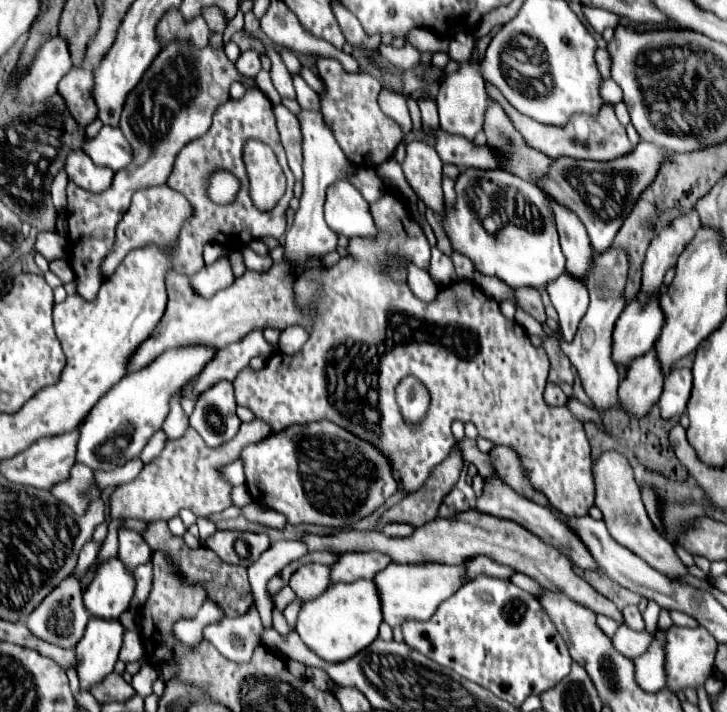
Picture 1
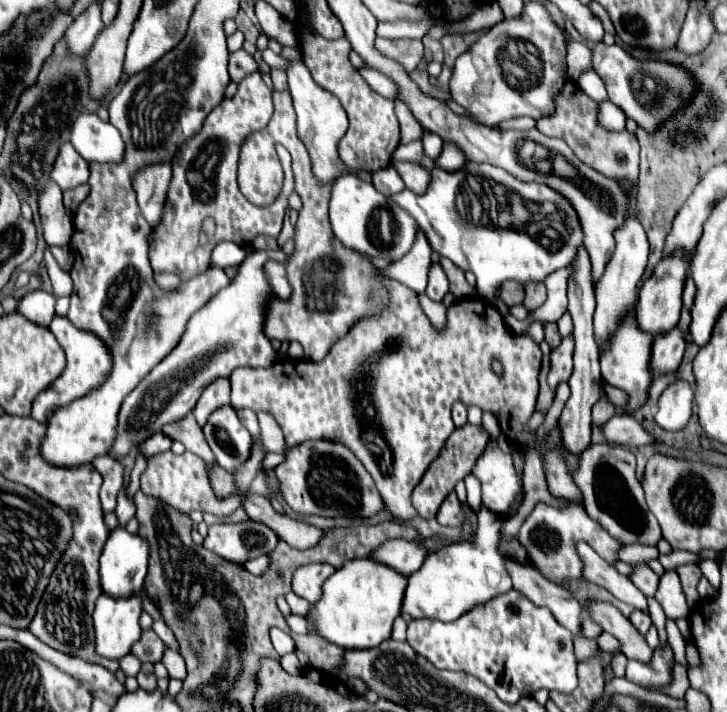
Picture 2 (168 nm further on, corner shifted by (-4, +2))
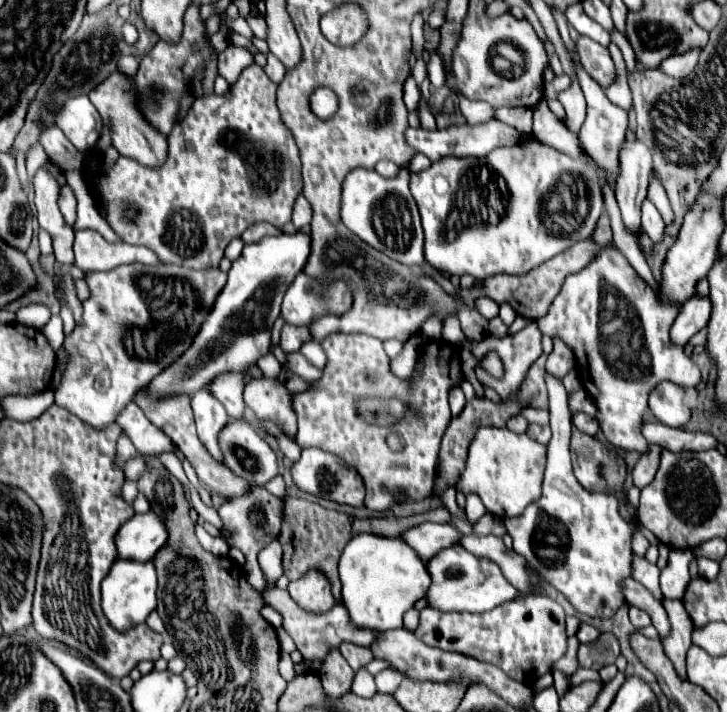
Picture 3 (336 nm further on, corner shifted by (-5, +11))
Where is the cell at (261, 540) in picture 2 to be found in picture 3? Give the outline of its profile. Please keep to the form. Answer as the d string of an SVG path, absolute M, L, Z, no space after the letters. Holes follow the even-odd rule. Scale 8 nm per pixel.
M254 487L254 493L250 493L250 497L234 497L234 501L226 501L220 509L220 519L224 523L224 529L222 529L222 539L228 543L228 547L236 547L240 549L244 555L246 555L246 575L248 575L248 581L258 589L262 591L264 589L264 575L258 567L258 561L256 561L256 555L270 543L278 537L280 533L280 521L282 521L282 499L274 497L272 493L268 493L264 487Z

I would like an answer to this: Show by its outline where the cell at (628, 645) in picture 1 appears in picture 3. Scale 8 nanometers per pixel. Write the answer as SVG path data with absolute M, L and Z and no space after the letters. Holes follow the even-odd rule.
M582 623L580 629L578 629L578 639L580 639L580 643L596 641L598 635L600 635L600 631L598 631L596 627L592 627L592 625L586 625L586 623Z

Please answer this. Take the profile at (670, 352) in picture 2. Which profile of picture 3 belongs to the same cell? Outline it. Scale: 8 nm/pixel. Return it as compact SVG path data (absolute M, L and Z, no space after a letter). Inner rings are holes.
M690 297L678 311L676 321L670 327L670 341L678 347L684 347L694 333L706 327L710 319L710 299L708 297Z

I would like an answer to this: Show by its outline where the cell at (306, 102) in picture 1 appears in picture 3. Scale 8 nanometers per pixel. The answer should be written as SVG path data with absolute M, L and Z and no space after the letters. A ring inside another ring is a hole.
M240 17L240 19L236 19L236 21L232 21L230 23L230 29L234 31L234 33L240 33L240 35L244 35L244 37L248 37L250 41L254 39L254 33L252 33L252 29L248 27L248 23Z

